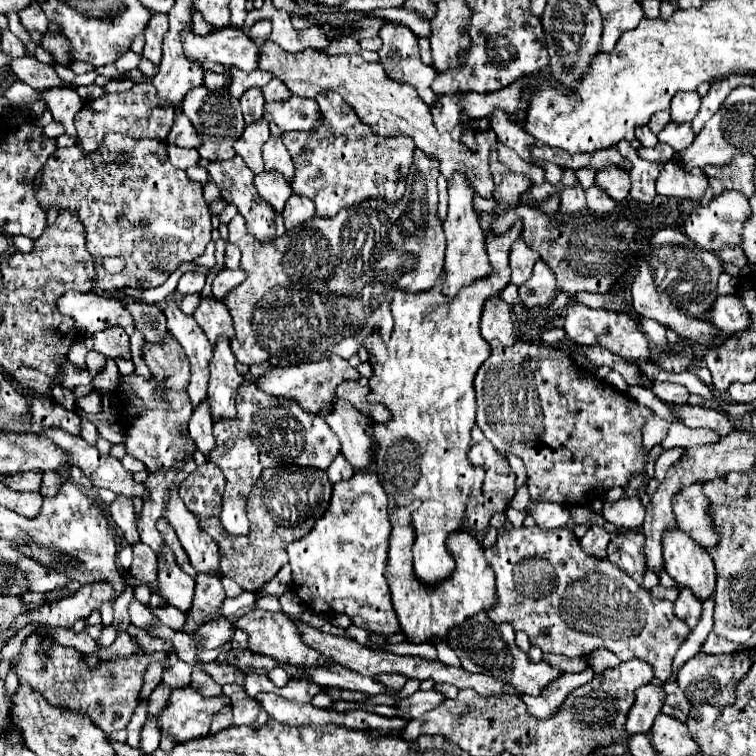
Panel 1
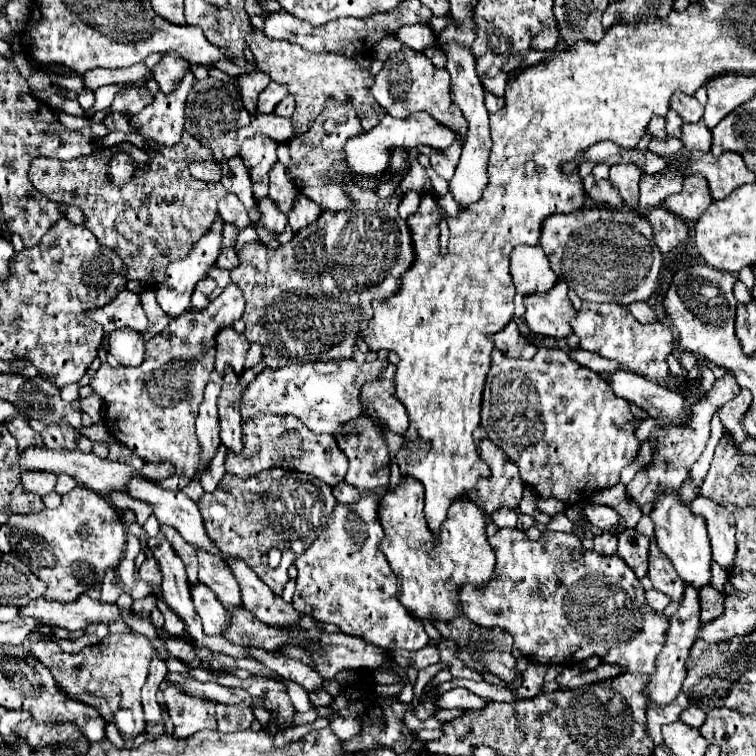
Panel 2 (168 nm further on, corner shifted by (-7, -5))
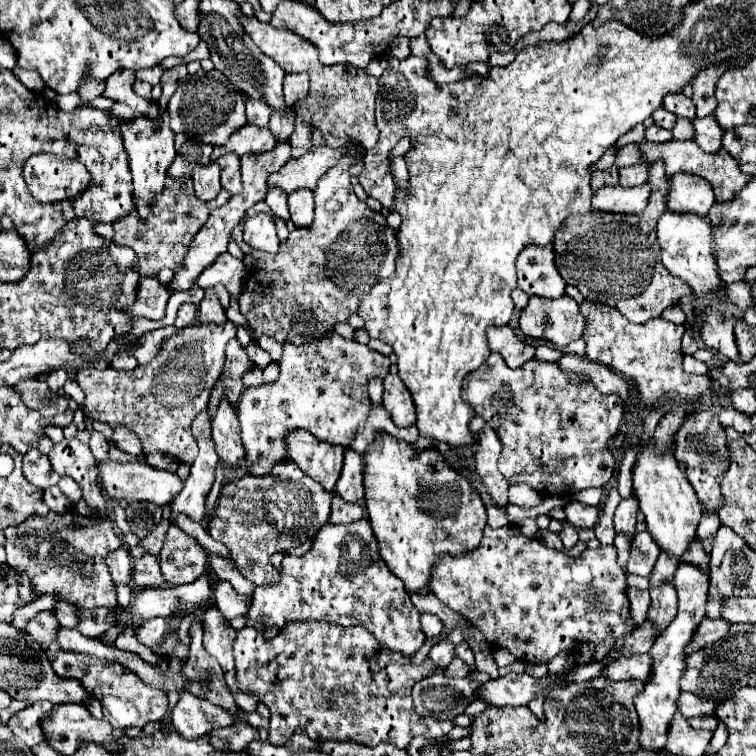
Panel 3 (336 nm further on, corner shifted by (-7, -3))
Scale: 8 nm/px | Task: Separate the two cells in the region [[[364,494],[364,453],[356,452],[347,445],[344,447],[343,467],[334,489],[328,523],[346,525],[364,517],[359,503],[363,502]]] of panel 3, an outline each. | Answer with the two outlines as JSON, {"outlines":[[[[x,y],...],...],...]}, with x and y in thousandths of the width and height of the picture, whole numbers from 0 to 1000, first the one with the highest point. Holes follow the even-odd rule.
{"outlines":[[[[460,589],[455,591],[454,618],[442,653],[460,664],[480,664],[481,660],[481,599],[471,598]]],[[[442,653],[438,665],[438,684],[434,692],[438,694],[458,694],[460,692],[475,689],[481,684],[481,675],[475,664],[455,663],[448,653]]]]}

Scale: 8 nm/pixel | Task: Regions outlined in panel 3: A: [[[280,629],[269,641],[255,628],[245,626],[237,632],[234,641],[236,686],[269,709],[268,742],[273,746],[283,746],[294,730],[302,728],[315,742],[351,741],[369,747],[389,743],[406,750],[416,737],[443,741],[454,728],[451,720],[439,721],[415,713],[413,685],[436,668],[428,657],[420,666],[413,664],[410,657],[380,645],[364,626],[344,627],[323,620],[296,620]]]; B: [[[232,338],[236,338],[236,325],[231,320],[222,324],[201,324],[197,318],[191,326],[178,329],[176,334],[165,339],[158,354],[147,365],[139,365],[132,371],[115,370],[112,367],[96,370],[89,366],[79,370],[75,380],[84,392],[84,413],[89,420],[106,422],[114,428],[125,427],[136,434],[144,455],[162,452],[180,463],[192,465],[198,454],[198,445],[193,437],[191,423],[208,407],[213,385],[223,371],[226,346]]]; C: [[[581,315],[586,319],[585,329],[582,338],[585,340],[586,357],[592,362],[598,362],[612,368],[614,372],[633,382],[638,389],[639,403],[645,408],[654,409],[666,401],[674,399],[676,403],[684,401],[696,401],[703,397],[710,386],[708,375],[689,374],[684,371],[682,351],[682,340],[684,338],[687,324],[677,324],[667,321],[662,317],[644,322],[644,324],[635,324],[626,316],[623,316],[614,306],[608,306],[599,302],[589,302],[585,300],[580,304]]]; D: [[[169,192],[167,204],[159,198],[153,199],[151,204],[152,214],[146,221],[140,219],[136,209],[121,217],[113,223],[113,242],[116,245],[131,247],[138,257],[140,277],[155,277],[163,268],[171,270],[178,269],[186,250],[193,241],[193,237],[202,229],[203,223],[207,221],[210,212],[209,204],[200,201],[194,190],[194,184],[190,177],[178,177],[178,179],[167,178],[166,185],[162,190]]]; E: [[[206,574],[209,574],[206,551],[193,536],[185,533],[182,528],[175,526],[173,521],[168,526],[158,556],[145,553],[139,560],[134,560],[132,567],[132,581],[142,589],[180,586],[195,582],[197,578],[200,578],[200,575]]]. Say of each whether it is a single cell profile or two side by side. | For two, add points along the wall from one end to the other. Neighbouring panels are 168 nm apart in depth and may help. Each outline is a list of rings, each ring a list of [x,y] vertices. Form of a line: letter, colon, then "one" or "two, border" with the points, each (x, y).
A: one
B: one
C: one
D: one
E: two, border (158, 556), (159, 568), (167, 585)

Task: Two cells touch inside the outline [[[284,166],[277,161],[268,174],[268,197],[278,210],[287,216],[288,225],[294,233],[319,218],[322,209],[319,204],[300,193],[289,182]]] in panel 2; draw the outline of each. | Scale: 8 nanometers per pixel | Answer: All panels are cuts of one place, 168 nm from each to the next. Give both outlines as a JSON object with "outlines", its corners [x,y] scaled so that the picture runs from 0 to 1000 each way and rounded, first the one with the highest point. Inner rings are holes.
{"outlines":[[[[366,213],[364,221],[354,230],[354,261],[374,284],[385,279],[386,265],[397,257],[397,253],[382,241],[377,226],[376,220]]],[[[397,255],[386,265],[385,279],[378,283],[381,298],[393,308],[398,302],[417,294],[425,280],[422,270]]]]}

